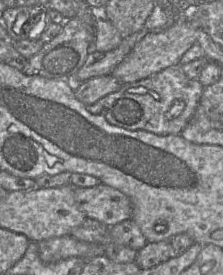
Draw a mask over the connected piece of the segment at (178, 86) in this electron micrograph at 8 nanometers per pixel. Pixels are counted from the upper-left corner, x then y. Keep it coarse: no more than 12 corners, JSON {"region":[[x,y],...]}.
{"region":[[178,64],[85,106],[114,126],[179,135],[203,88]]}

